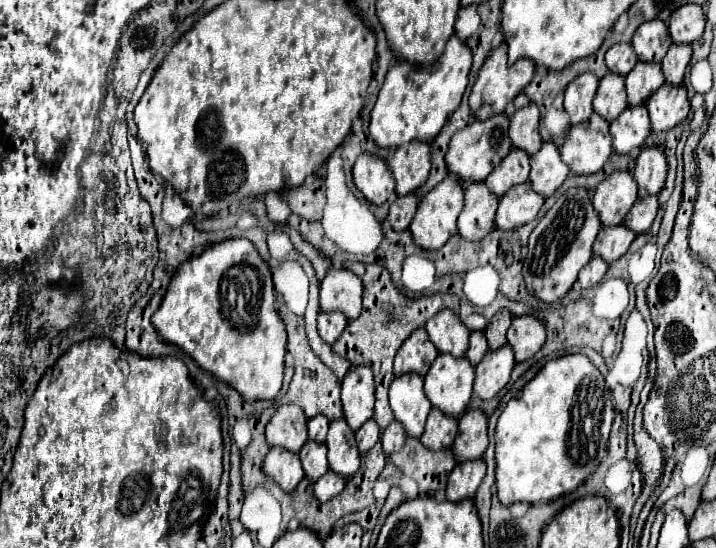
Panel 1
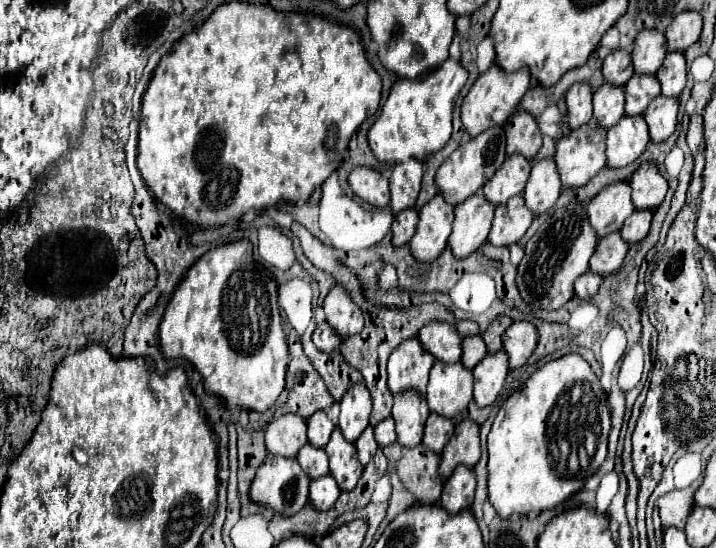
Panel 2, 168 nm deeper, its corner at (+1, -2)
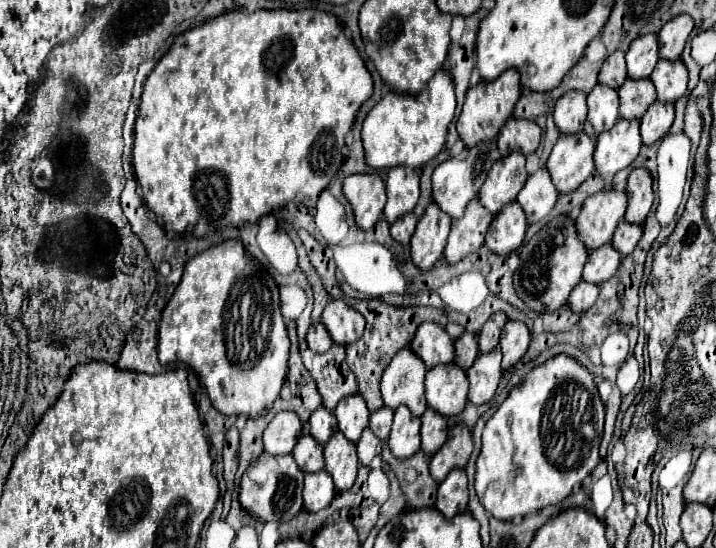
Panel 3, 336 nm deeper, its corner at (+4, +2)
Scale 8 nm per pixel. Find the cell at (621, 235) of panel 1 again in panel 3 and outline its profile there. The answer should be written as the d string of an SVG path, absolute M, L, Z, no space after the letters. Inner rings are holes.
M612 245L594 249L588 255L588 263L584 267L584 281L594 285L606 283L616 273L620 261L622 261L622 255Z

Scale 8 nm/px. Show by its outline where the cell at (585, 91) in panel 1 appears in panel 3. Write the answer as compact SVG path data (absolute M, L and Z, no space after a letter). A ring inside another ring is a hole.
M568 91L554 107L554 123L562 135L574 135L584 131L586 113L586 95L582 91Z

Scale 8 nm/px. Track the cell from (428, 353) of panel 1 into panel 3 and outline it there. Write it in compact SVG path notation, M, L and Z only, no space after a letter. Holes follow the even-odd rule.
M402 349L392 357L382 375L382 397L390 409L406 405L412 415L422 417L428 409L424 397L424 375L426 367L412 349Z

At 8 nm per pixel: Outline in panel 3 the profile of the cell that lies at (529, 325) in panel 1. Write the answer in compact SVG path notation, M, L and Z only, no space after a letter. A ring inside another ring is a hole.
M508 321L500 335L500 351L504 355L502 369L508 371L512 365L516 365L528 351L528 345L530 345L528 327L522 321Z

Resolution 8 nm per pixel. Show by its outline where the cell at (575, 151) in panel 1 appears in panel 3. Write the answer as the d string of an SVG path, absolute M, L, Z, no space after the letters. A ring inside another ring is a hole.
M586 133L560 135L546 165L558 193L576 191L594 171L594 147L594 139Z

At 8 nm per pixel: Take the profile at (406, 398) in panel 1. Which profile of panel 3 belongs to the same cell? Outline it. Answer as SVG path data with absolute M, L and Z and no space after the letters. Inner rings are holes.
M404 405L394 411L388 447L398 459L408 459L420 449L420 419L416 419Z

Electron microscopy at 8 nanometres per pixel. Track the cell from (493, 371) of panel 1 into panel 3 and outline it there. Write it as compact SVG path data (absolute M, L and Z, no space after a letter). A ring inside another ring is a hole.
M496 347L490 353L478 355L476 363L466 371L470 381L470 393L468 393L470 403L484 405L494 397L502 377L500 361L502 361L502 355L500 355L500 349Z

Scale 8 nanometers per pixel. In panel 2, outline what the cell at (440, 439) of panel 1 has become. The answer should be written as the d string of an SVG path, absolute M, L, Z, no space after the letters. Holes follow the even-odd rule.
M429 413L429 419L425 423L425 435L423 435L423 445L435 453L441 453L447 439L453 435L453 421L443 417L443 415L435 415Z

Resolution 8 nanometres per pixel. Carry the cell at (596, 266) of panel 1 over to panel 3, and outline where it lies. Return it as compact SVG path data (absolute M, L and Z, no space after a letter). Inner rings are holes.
M580 281L574 291L570 293L570 299L568 299L568 307L574 311L574 313L584 313L586 309L590 309L594 305L594 301L598 299L598 287L592 285L592 283L586 283L586 281Z

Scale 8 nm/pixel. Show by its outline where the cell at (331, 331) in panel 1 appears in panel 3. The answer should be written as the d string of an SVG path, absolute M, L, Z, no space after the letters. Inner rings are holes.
M316 323L308 329L308 335L306 335L306 341L308 341L308 347L316 353L324 353L328 351L328 347L332 345L332 339L326 331L326 327L322 323Z

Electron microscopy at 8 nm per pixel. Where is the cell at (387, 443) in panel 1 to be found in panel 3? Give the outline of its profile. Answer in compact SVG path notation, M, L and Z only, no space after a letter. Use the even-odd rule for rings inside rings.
M380 407L370 415L370 429L374 431L374 435L380 435L380 439L386 441L392 427L392 419L394 419L394 411L390 407Z

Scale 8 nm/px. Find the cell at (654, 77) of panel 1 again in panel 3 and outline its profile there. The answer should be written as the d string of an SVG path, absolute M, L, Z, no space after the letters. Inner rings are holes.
M626 79L618 89L620 117L640 119L652 101L656 101L656 87L650 79Z

